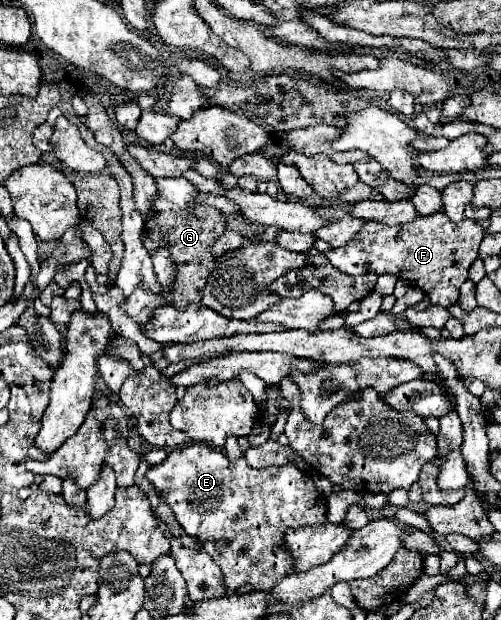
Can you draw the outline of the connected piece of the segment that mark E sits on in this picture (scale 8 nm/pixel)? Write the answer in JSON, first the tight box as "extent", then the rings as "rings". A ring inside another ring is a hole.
{"extent":[149,444,327,592],"rings":[[[207,444],[175,448],[161,464],[149,468],[149,482],[165,494],[165,500],[173,508],[175,518],[183,530],[205,544],[207,554],[223,570],[225,586],[231,592],[245,584],[251,584],[255,590],[271,590],[277,580],[291,574],[293,558],[289,552],[285,552],[287,548],[283,546],[283,532],[287,528],[323,524],[327,514],[327,498],[315,488],[315,482],[307,472],[295,466],[269,466],[255,470],[245,462],[245,458],[229,460],[223,450],[211,448]],[[221,538],[227,542],[227,548],[225,552],[215,552],[213,542]]]}

